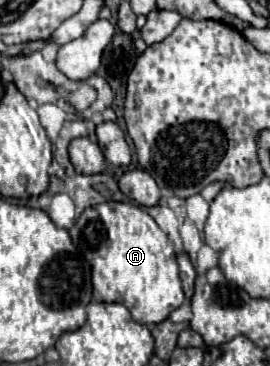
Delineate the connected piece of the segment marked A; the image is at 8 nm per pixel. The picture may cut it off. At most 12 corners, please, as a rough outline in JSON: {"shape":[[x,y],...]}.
{"shape":[[86,208],[70,236],[96,302],[140,324],[184,302],[174,244],[144,208]]}

